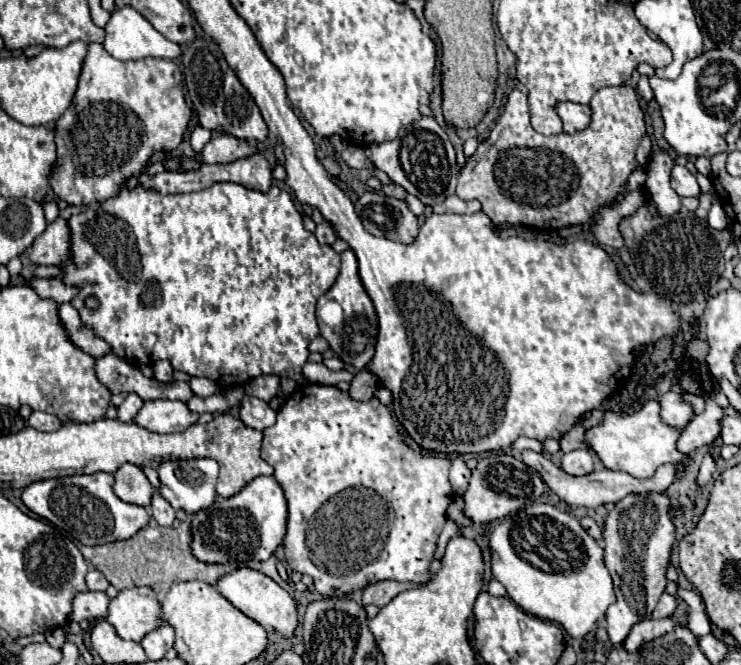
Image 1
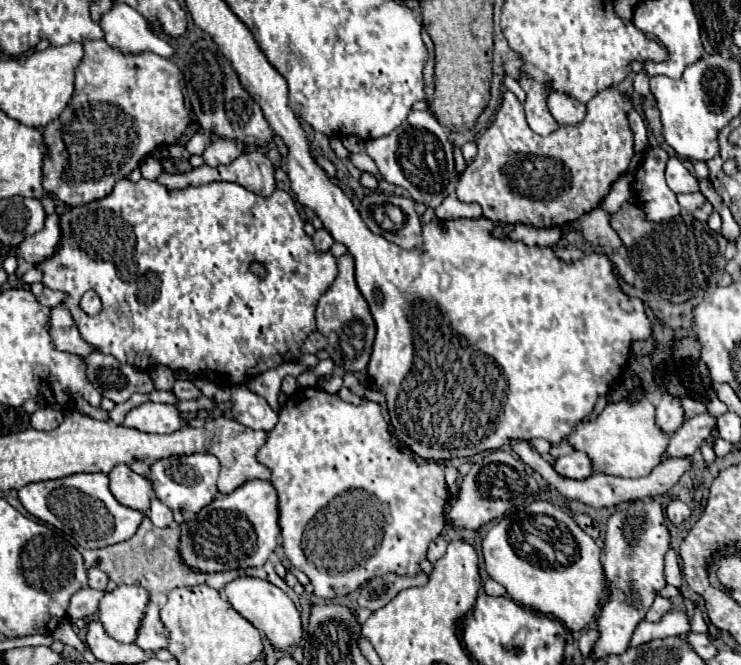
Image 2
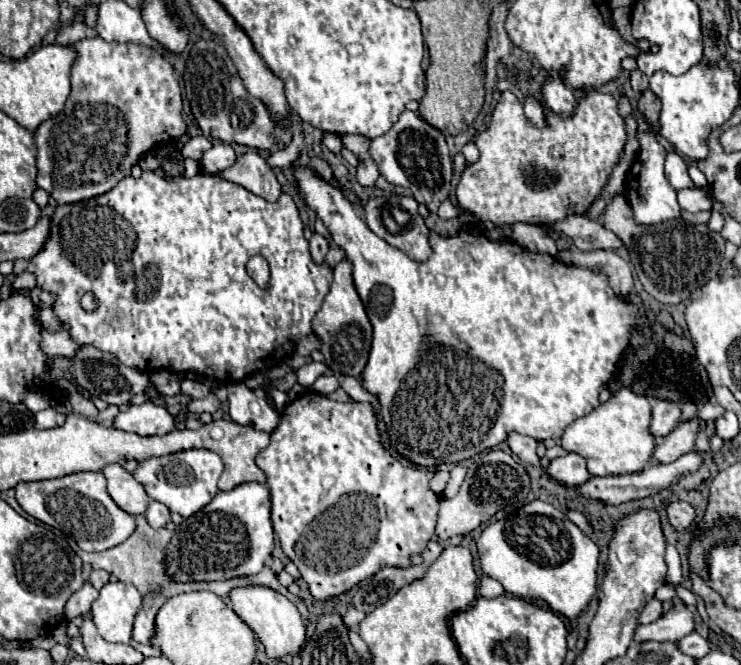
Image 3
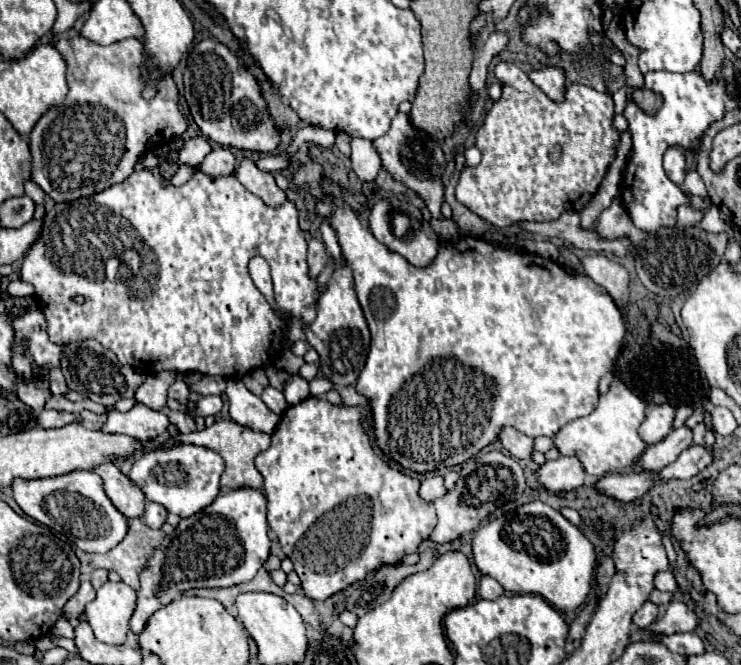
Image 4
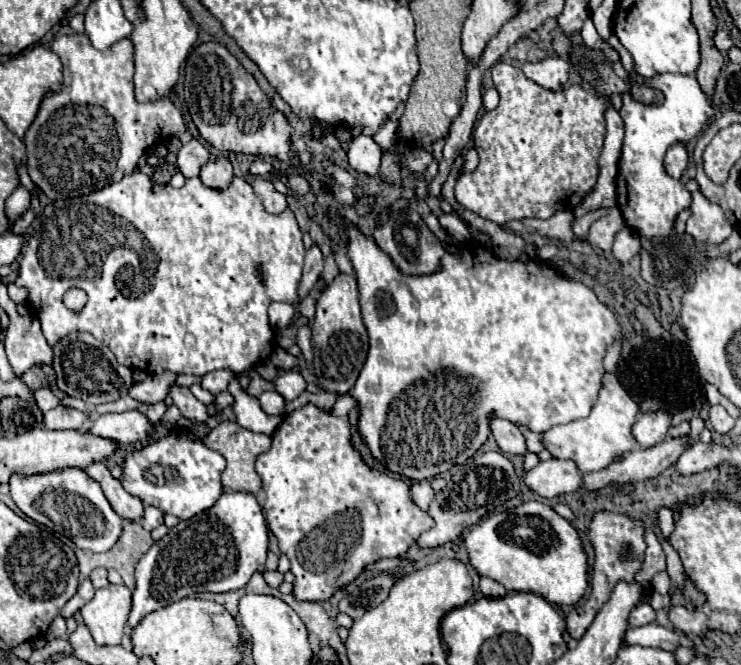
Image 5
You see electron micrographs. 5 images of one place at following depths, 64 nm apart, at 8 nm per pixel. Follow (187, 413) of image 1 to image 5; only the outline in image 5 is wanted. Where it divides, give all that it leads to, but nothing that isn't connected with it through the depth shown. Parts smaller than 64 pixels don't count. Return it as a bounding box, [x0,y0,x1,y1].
[90,410,154,444]

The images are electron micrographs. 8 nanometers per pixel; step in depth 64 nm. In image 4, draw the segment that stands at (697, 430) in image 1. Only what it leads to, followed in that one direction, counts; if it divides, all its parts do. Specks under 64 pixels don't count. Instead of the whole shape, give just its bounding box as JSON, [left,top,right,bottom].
[636,426,692,472]

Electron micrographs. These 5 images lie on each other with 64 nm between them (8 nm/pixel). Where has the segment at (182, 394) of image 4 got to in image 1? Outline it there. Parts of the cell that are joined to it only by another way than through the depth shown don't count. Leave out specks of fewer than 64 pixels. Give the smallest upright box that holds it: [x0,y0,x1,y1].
[152,360,174,382]

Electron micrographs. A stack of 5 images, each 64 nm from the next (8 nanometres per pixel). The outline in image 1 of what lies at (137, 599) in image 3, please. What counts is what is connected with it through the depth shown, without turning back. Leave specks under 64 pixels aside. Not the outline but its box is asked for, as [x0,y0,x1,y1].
[106,586,166,642]

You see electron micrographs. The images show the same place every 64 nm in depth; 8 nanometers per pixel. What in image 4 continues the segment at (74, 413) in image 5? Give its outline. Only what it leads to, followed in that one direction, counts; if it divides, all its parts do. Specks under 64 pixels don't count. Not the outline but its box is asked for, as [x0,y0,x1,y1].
[38,410,78,428]

